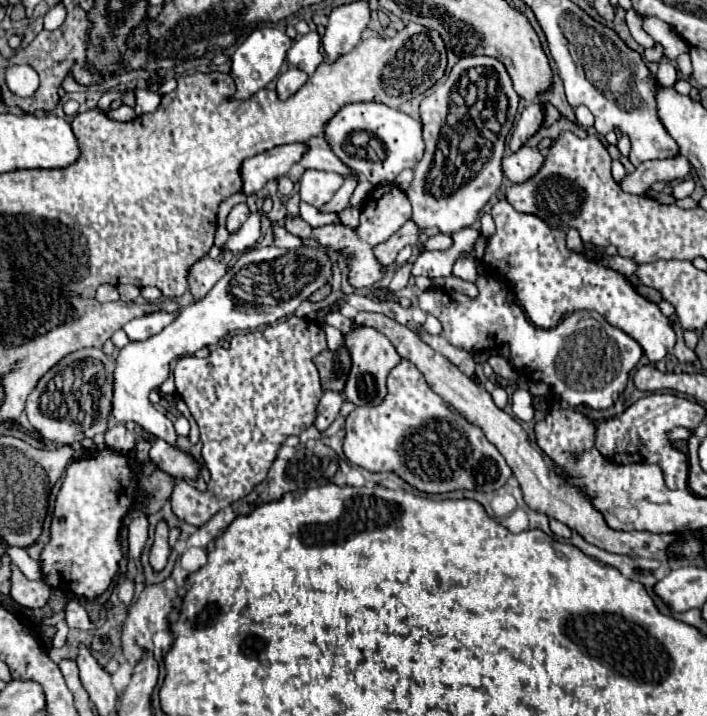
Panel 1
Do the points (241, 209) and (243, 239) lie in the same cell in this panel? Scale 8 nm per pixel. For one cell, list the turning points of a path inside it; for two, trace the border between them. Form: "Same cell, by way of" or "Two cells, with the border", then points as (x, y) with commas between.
Two cells, with the border (230, 232), (238, 231), (239, 227), (241, 227), (241, 225), (243, 225), (243, 223), (247, 220), (247, 217), (250, 215), (250, 213)

